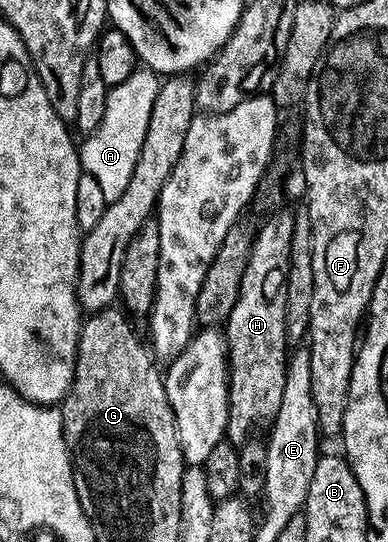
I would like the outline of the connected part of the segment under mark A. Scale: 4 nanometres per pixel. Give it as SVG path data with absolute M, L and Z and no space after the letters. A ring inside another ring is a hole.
M138 69L126 80L123 87L111 88L102 125L79 146L83 172L92 175L100 183L100 189L108 203L117 200L125 192L126 185L133 176L134 165L137 164L138 153L141 152L142 142L145 141L150 111L153 109L159 84L155 74L146 69Z

